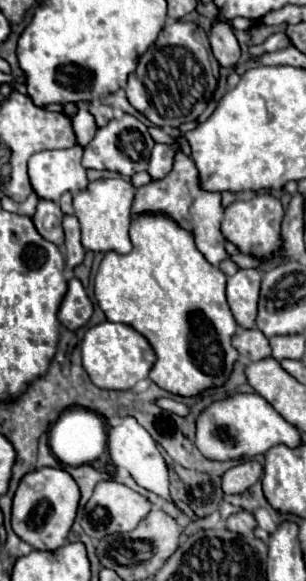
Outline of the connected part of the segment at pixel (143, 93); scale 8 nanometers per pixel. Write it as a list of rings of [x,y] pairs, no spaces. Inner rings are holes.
[[[171,20],[157,42],[139,58],[137,70],[129,76],[127,100],[155,126],[169,130],[193,122],[213,98],[219,80],[219,62],[211,52],[209,38],[195,22]]]

